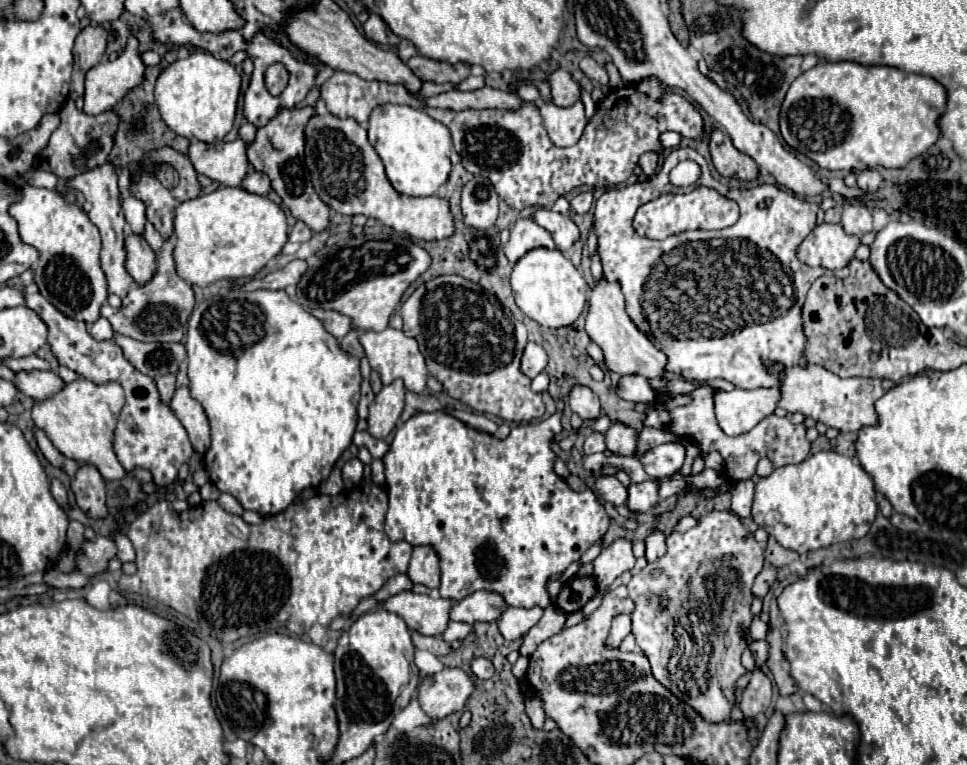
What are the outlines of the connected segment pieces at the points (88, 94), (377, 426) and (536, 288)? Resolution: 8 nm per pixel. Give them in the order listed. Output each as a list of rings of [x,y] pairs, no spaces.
[[[131,35],[129,37],[129,43],[125,47],[125,51],[117,57],[117,59],[111,59],[107,63],[99,63],[95,65],[93,69],[89,69],[87,77],[85,77],[85,105],[83,105],[83,111],[87,115],[99,115],[107,109],[111,109],[129,89],[133,89],[135,85],[139,85],[143,81],[143,73],[145,73],[145,65],[139,57],[139,51],[137,51],[137,45],[139,41]]]
[[[401,379],[393,381],[391,385],[385,385],[375,395],[375,401],[369,405],[367,431],[375,439],[385,439],[395,429],[401,417],[403,405],[405,405],[405,385],[401,383]]]
[[[535,247],[527,251],[515,263],[511,273],[511,287],[519,309],[531,319],[535,319],[539,325],[549,329],[571,325],[581,315],[589,291],[583,275],[565,255],[557,249],[545,247]]]

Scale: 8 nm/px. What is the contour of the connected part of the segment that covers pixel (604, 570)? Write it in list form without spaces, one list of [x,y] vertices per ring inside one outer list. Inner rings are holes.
[[[617,539],[607,549],[601,551],[601,555],[593,561],[593,567],[595,567],[593,577],[595,577],[597,585],[599,585],[599,577],[605,577],[603,579],[605,585],[611,585],[615,581],[615,577],[619,577],[621,573],[635,567],[631,543],[627,539]]]

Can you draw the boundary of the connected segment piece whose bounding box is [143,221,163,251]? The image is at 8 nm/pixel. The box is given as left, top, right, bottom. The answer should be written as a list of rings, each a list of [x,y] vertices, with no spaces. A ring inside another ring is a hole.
[[[149,221],[145,223],[145,233],[143,233],[143,237],[147,239],[147,243],[151,245],[153,251],[157,251],[157,247],[161,247],[161,239],[163,239],[163,237],[159,235],[159,231],[157,231]]]

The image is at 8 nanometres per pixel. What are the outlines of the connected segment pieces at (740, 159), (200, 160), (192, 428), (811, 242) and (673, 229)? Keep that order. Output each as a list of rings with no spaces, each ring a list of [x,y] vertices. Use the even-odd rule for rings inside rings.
[[[715,129],[709,141],[711,147],[711,159],[719,175],[723,177],[735,177],[741,181],[755,181],[757,179],[757,163],[735,149],[729,135],[725,135],[721,129]]]
[[[237,139],[233,143],[217,141],[217,143],[203,143],[203,141],[191,141],[189,147],[189,159],[197,173],[227,185],[227,187],[239,187],[241,181],[253,171],[246,153],[247,145],[243,139]]]
[[[179,387],[171,399],[171,409],[187,429],[195,451],[205,453],[211,445],[211,437],[209,437],[209,421],[201,403],[189,395],[187,387]]]
[[[821,223],[799,245],[799,259],[809,267],[843,269],[861,245],[859,237],[847,235],[841,225]]]
[[[695,187],[687,195],[663,194],[655,201],[649,201],[641,205],[641,209],[635,213],[633,227],[639,235],[647,239],[665,239],[669,235],[677,235],[683,231],[693,229],[725,229],[733,225],[739,219],[739,207],[731,199],[725,199],[717,191],[709,187]]]

